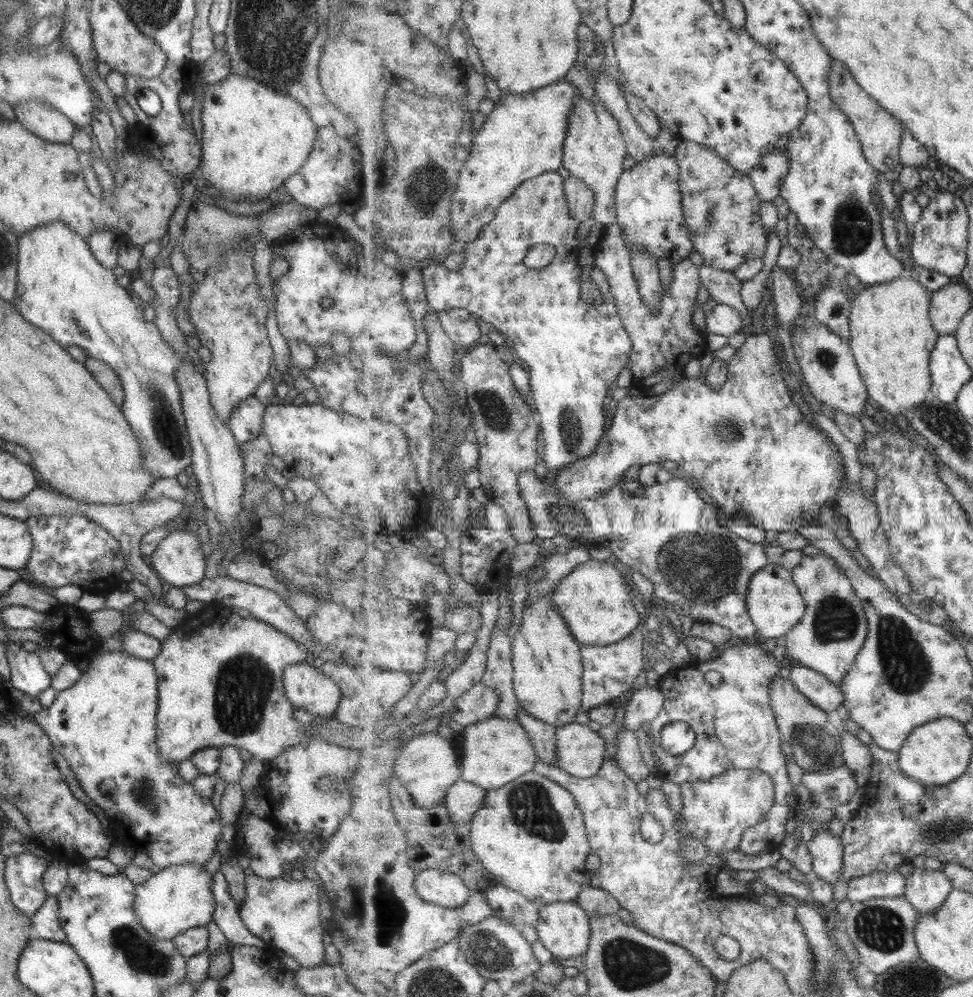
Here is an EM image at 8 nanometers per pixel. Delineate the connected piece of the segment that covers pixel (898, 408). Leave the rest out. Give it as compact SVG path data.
M904 275L891 282L870 285L863 289L852 302L849 341L860 373L866 382L869 396L883 410L895 416L899 414L905 416L909 410L925 402L934 385L930 371L930 358L940 334L935 330L930 317L931 294L932 292L918 280Z

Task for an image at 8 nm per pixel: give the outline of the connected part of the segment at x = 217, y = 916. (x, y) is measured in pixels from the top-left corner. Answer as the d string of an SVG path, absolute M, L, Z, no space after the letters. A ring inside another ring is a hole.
M218 870L212 875L210 891L215 901L211 920L219 928L227 943L230 946L240 945L261 949L264 943L245 929L235 908L236 902L230 897L228 884Z

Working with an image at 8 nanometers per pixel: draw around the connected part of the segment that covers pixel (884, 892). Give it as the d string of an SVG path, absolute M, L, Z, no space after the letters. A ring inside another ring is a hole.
M896 870L875 871L850 880L846 898L849 901L861 902L877 897L899 897L904 896L906 886L906 876Z

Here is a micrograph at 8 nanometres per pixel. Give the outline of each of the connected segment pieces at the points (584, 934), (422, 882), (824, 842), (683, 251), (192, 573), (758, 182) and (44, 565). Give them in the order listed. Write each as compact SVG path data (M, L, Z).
M574 901L541 905L539 942L557 958L585 957L592 938L589 916Z
M422 870L417 873L415 884L416 890L427 902L443 908L461 908L473 893L453 871Z
M826 828L820 830L806 845L814 864L812 877L822 878L833 885L842 880L844 844L841 836L834 836Z
M662 151L655 152L647 160L639 162L630 170L625 169L616 186L616 211L618 222L625 230L626 241L632 254L633 247L645 247L656 259L667 258L674 262L681 262L695 251L694 242L691 240L691 229L687 224L680 186L680 166L675 155Z
M186 527L167 531L150 556L149 568L170 586L188 587L204 578L205 558L201 543Z
M786 148L776 149L763 156L758 167L748 175L763 201L773 202L782 193L782 186L790 172L790 158Z
M65 514L64 516L43 516L41 519L30 519L24 521L24 524L32 538L32 549L24 569L30 577L35 578L38 585L51 589L65 586L65 584L75 584L83 593L106 594L117 590L119 583L125 579L125 560L123 560L119 543L97 523L87 520L80 514Z

